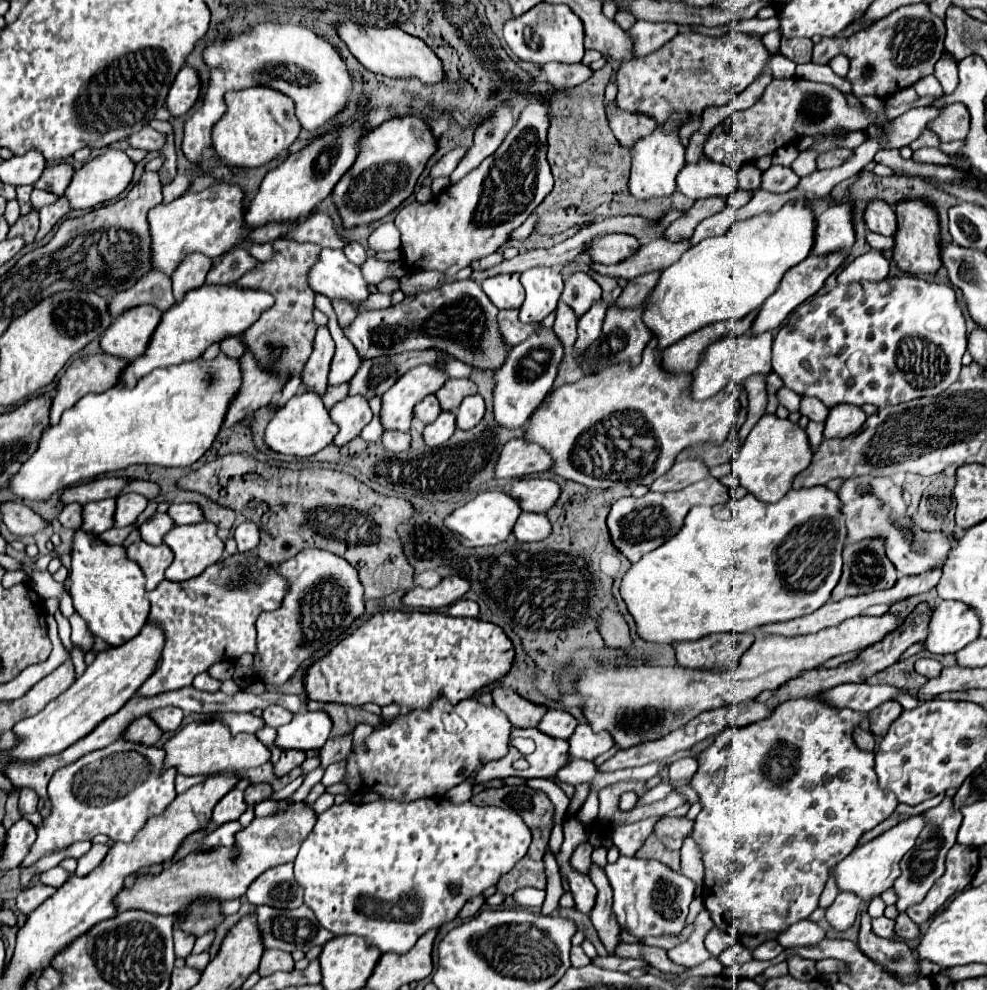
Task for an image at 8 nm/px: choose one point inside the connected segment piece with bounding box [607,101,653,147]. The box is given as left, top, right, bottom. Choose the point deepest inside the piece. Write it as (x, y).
(627, 127)

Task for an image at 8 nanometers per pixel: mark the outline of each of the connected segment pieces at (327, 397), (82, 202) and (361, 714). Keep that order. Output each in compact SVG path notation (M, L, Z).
M349 383L329 385L329 387L327 387L327 391L325 391L325 395L323 395L323 403L325 403L327 409L331 409L337 401L341 401L341 399L347 397L347 385L349 385Z
M107 149L103 155L89 159L81 169L75 171L71 185L67 187L65 195L71 201L73 209L89 209L95 207L103 201L109 201L113 197L117 197L133 179L133 171L135 171L135 163L127 157L125 151L121 149Z
M329 703L325 707L325 711L331 715L333 719L333 737L343 737L355 731L355 727L359 723L367 723L371 727L379 727L383 723L381 715L373 715L363 711L361 707L351 707L351 705L339 705L339 703Z

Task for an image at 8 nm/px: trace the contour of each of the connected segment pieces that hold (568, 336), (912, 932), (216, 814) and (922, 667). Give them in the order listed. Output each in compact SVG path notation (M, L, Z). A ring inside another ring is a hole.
M559 303L557 307L557 319L555 319L555 335L559 337L561 345L565 345L565 349L571 349L571 345L575 345L575 337L577 337L577 317L575 313L571 313L571 307L567 307L565 303Z
M899 913L899 917L895 919L895 933L901 937L901 939L917 939L921 935L919 931L919 925L913 923L907 913Z
M231 789L223 799L219 799L219 803L213 809L213 821L217 825L229 823L239 819L239 815L245 811L245 803L243 803L243 791L239 789Z
M917 659L915 661L915 671L921 673L923 677L927 677L927 679L939 677L941 669L943 669L943 665L937 659Z

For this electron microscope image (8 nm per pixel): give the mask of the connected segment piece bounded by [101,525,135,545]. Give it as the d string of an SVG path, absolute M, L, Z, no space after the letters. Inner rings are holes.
M127 525L127 527L123 527L123 529L113 527L113 529L109 529L107 533L101 533L101 539L107 541L107 543L113 543L113 545L121 545L133 529L135 529L133 525Z

